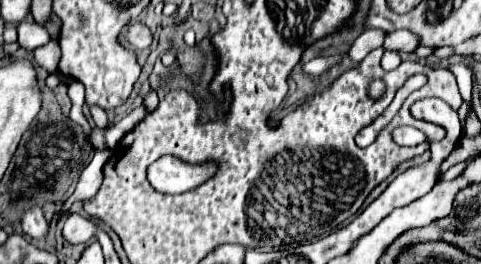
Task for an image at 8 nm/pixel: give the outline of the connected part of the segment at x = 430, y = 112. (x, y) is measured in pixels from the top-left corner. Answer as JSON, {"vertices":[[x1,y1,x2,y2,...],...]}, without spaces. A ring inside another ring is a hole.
{"vertices":[[438,98,418,100,411,106,410,111,416,119,437,123,446,129,446,138,442,140,442,144,444,144,444,158,446,158,448,156,446,148,450,146,454,150,454,146,456,146,456,142,458,142,458,138,462,134,458,114,446,102]]}

